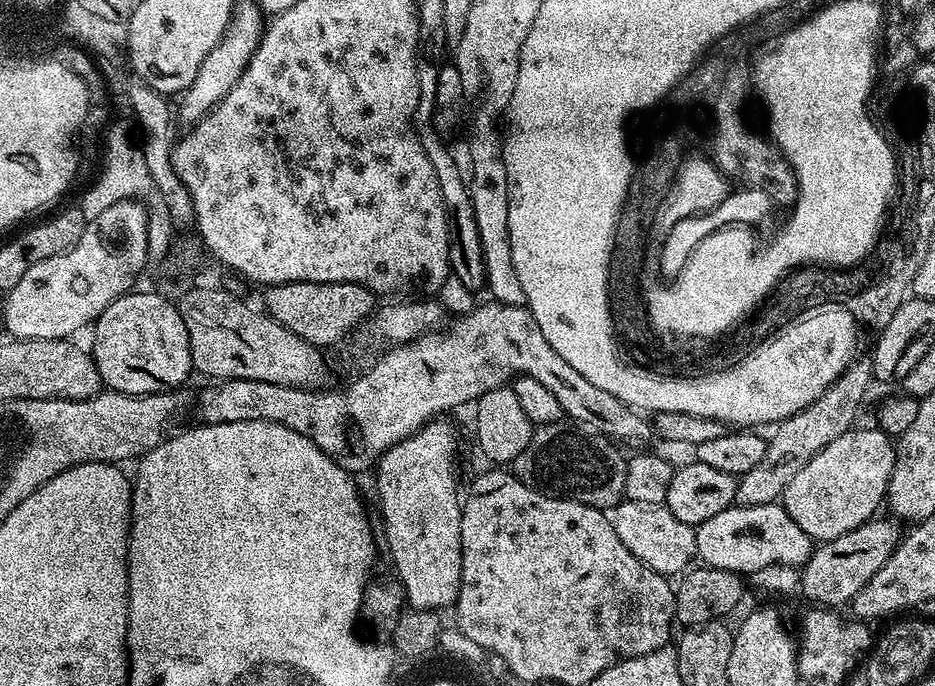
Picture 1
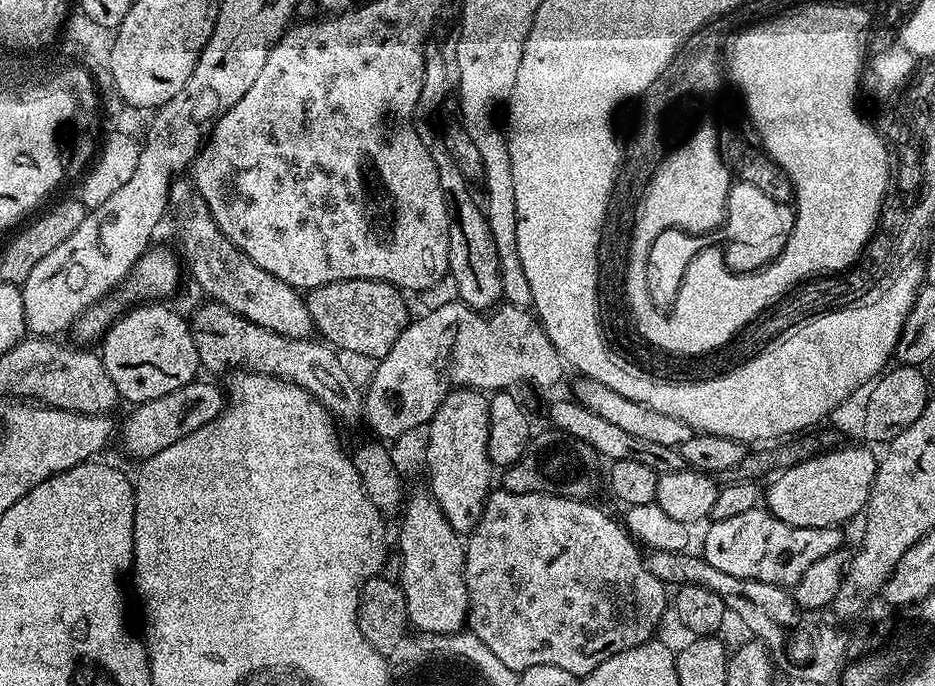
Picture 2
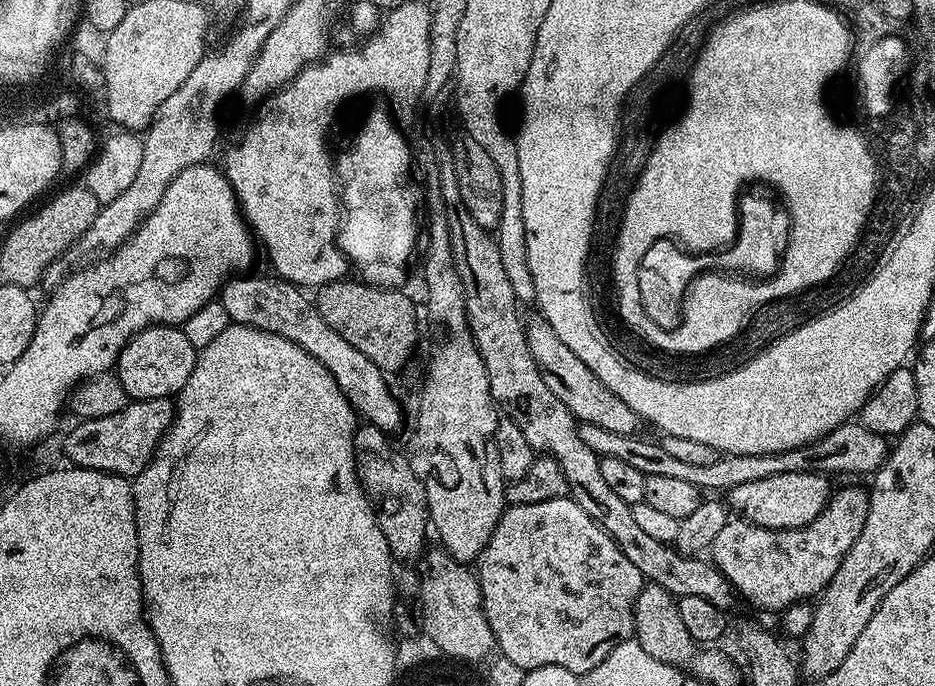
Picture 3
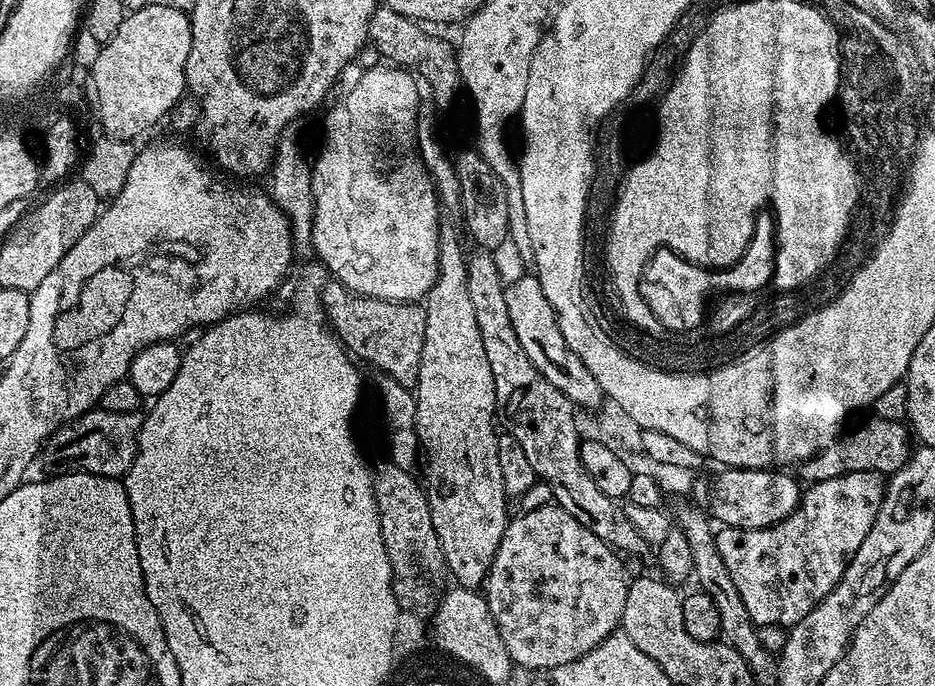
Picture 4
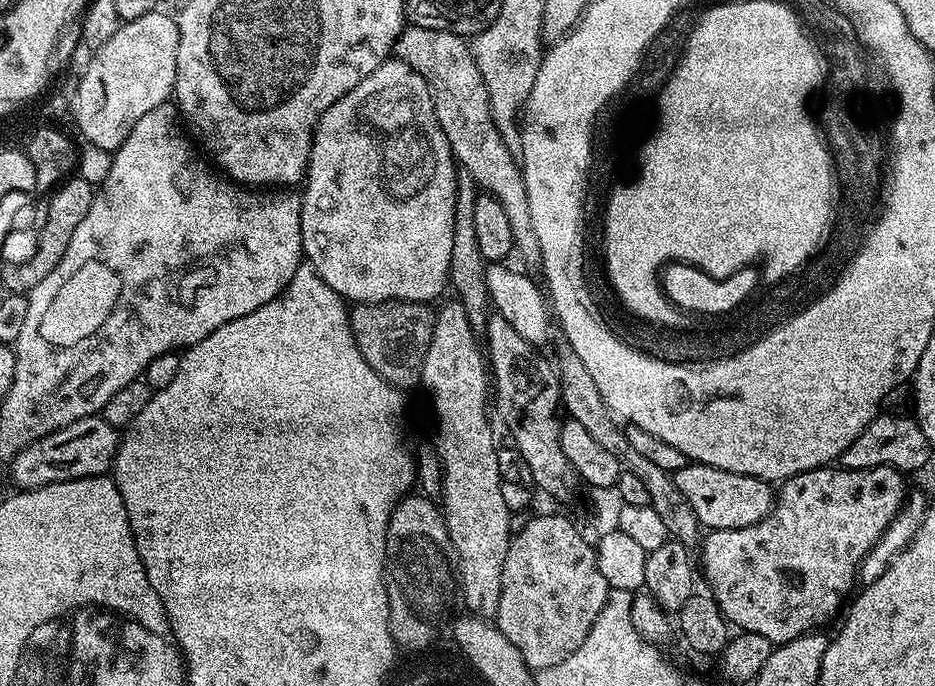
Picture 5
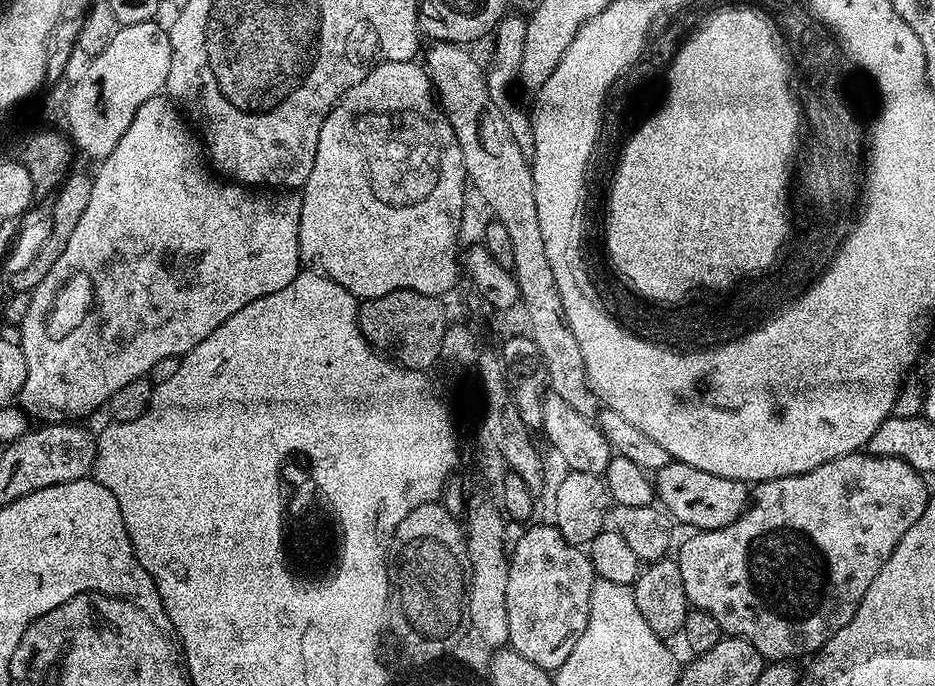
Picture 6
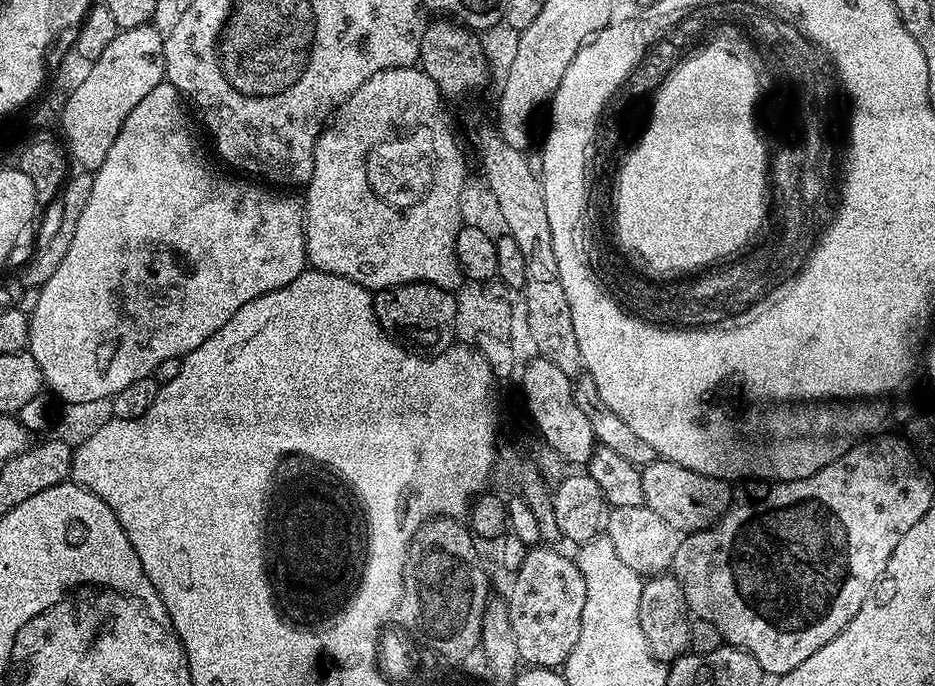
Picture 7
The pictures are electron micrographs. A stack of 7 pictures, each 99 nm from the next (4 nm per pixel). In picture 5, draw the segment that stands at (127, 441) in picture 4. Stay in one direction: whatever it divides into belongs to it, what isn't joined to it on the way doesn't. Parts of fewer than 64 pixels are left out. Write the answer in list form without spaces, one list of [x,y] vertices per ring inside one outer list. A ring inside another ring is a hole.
[[[103,415],[87,416],[57,432],[46,434],[38,442],[26,446],[13,457],[12,480],[20,490],[41,488],[47,484],[57,484],[67,480],[77,480],[87,476],[102,476],[113,471],[116,450],[120,447],[121,437],[117,429],[106,422]]]

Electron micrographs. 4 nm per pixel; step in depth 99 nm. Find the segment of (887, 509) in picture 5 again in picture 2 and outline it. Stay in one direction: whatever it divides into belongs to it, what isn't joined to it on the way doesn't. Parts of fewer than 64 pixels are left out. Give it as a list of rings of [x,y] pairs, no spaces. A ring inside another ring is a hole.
[[[760,506],[746,510],[746,514],[734,514],[734,518],[712,520],[708,526],[702,555],[706,562],[710,562],[710,566],[715,566],[725,574],[734,574],[734,578],[770,582],[779,588],[796,584],[814,562],[826,558],[831,552],[841,551],[840,543],[844,540],[839,527],[790,526]]]

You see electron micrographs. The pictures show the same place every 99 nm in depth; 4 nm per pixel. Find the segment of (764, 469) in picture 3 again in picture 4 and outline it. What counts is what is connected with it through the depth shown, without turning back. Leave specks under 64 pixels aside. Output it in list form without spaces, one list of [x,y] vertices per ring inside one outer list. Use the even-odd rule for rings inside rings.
[[[873,415],[861,428],[856,428],[853,432],[845,431],[833,444],[826,446],[826,450],[802,461],[798,466],[798,476],[801,481],[808,484],[817,484],[826,482],[826,478],[838,478],[842,474],[859,472],[891,474],[897,472],[908,461],[913,451],[914,444],[910,439],[909,429],[901,421],[887,420]]]

